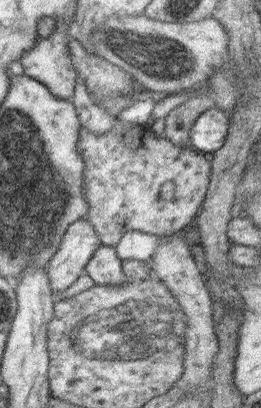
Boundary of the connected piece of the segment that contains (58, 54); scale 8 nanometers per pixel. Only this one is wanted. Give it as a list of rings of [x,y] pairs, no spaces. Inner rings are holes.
[[[54,18],[54,20],[56,21],[54,33],[47,38],[40,38],[33,49],[23,54],[20,61],[23,64],[25,74],[47,86],[56,98],[68,101],[72,100],[75,94],[77,79],[77,70],[74,68],[69,54],[69,33],[73,29],[68,23],[58,18]]]

